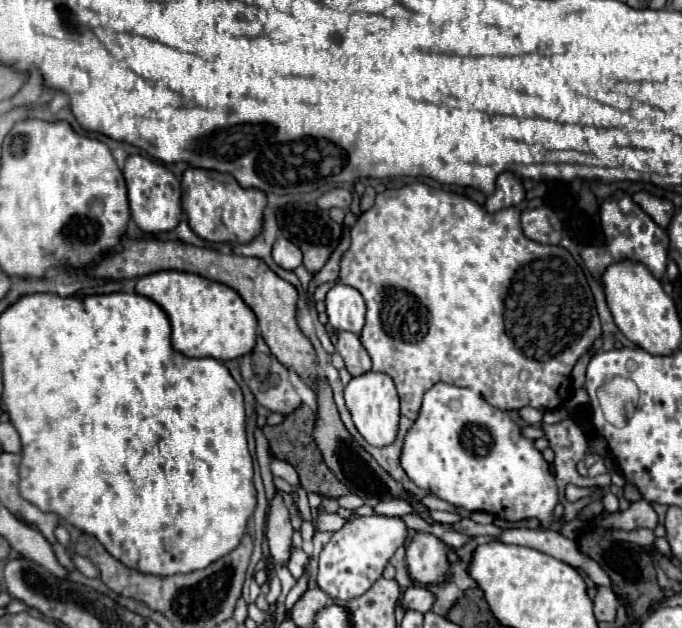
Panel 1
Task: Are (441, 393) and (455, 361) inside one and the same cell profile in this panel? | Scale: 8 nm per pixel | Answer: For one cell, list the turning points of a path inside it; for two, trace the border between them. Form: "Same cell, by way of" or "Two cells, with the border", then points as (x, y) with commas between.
Two cells, with the border (420, 411), (424, 394), (430, 388), (433, 388), (434, 384), (438, 384), (438, 382), (462, 388), (471, 388), (473, 390)

